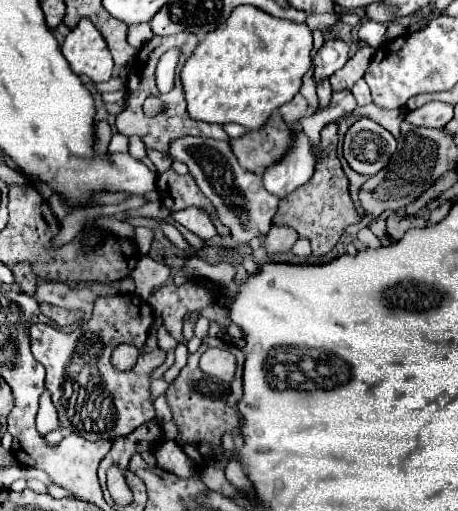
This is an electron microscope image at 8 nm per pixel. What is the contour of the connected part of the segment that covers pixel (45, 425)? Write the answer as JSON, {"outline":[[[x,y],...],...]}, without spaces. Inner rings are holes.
{"outline":[[[48,391],[40,397],[40,409],[38,409],[38,417],[36,417],[36,427],[38,427],[38,433],[42,437],[46,437],[50,431],[56,431],[60,427],[60,421],[58,421],[58,415],[56,415],[56,409],[54,409],[54,405],[50,401]]]}

